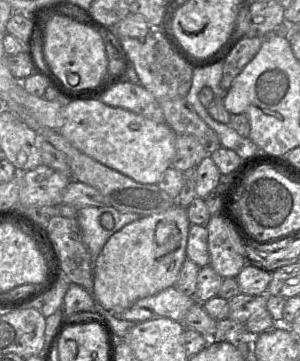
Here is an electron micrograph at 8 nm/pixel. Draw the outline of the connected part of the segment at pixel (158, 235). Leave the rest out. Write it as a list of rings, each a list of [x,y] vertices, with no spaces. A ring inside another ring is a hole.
[[[176,202],[167,210],[141,216],[138,220],[125,225],[114,233],[94,261],[92,295],[97,307],[105,313],[120,313],[142,298],[175,286],[182,264],[186,259],[186,245],[190,226],[187,208],[181,207]]]

